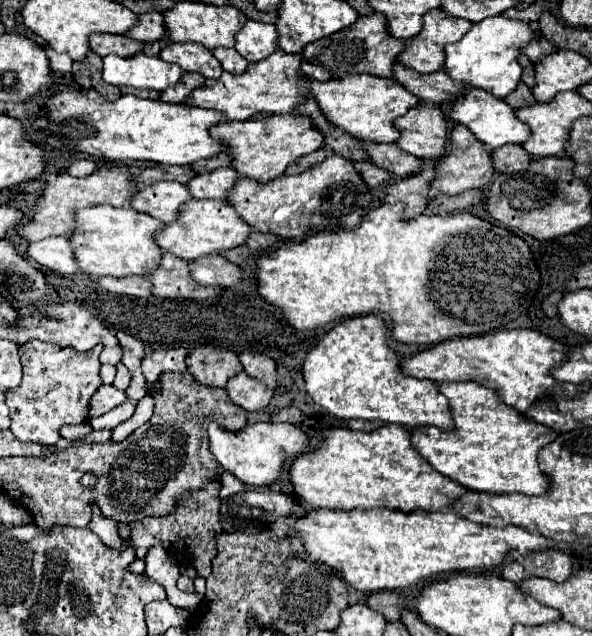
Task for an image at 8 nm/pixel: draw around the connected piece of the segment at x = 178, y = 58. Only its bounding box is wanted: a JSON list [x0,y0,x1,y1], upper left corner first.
[159,42,223,78]

